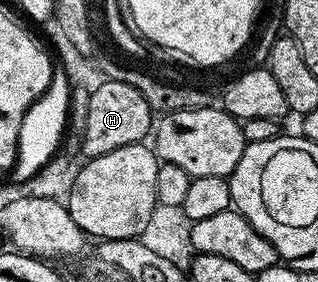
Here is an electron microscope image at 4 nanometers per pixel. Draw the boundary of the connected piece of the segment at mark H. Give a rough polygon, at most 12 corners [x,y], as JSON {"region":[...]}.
{"region":[[108,79],[88,98],[81,155],[112,154],[151,135],[139,90]]}

